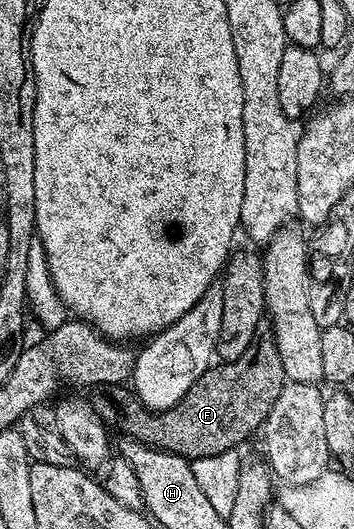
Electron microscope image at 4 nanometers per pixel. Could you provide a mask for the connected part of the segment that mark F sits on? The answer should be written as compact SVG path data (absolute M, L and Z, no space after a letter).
M262 321L251 345L247 345L237 359L211 366L173 408L150 411L128 386L119 383L94 390L91 402L106 428L126 435L126 440L156 447L158 451L170 451L192 461L238 450L240 443L247 442L255 433L257 435L286 382L279 345L275 345L275 333L268 322Z

